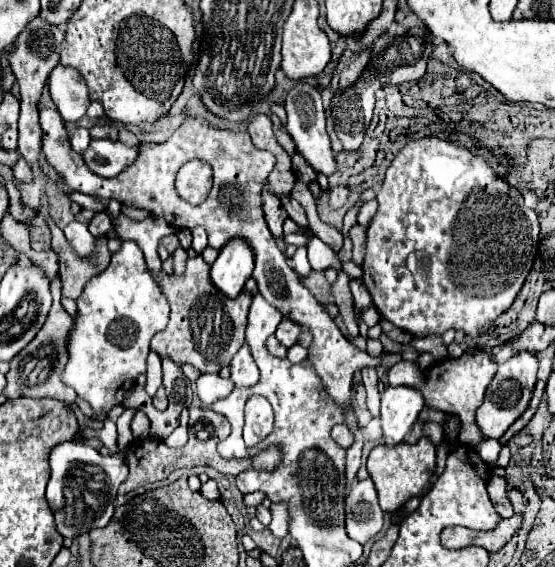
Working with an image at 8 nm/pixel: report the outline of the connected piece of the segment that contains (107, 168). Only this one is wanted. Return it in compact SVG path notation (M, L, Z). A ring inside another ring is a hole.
M91 140L89 148L83 154L85 164L91 172L103 178L115 178L139 156L139 146L125 146L119 140Z

